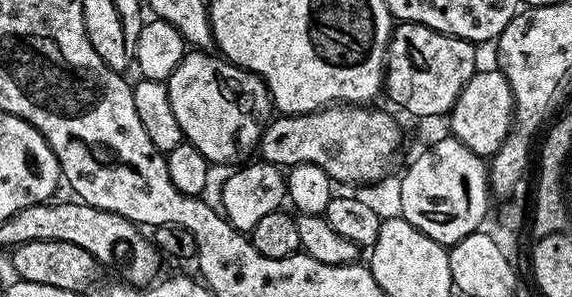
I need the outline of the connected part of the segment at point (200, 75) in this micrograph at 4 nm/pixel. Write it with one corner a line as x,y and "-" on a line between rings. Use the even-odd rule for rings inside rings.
187,51
168,79
167,90
186,144
197,147
206,161
234,166
256,152
273,113
267,85
256,73
211,51

